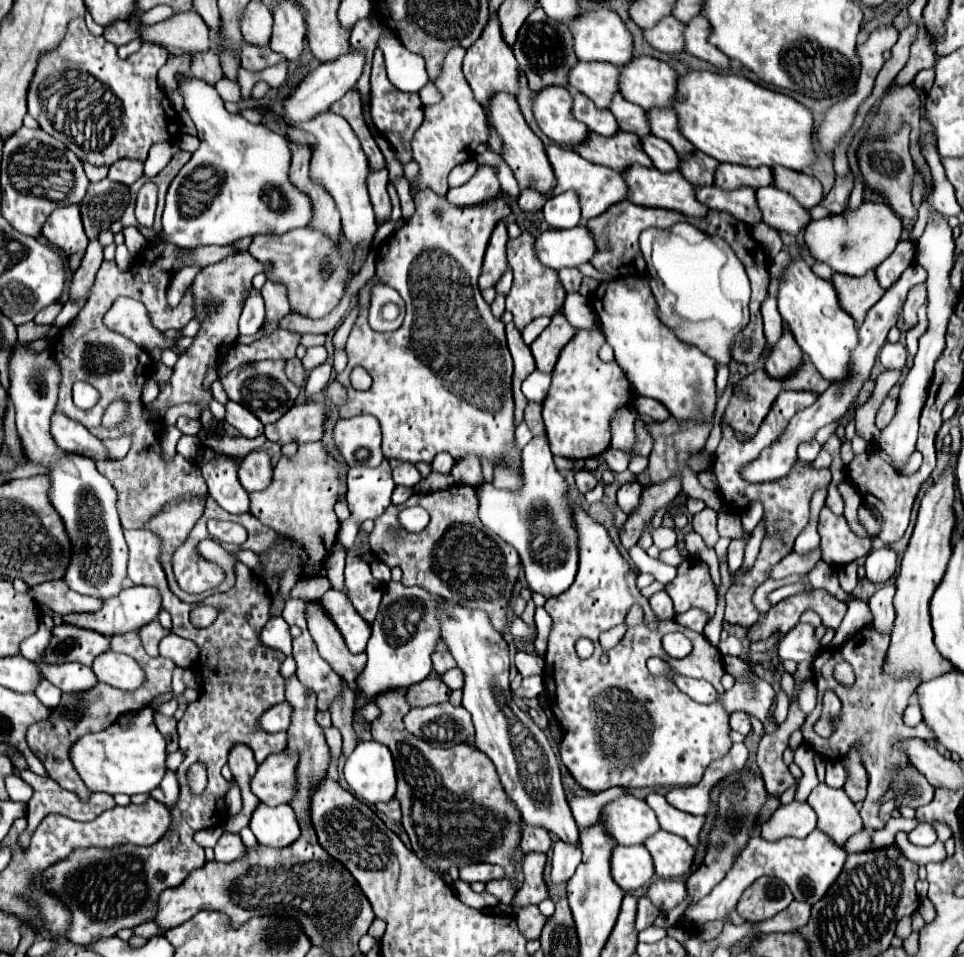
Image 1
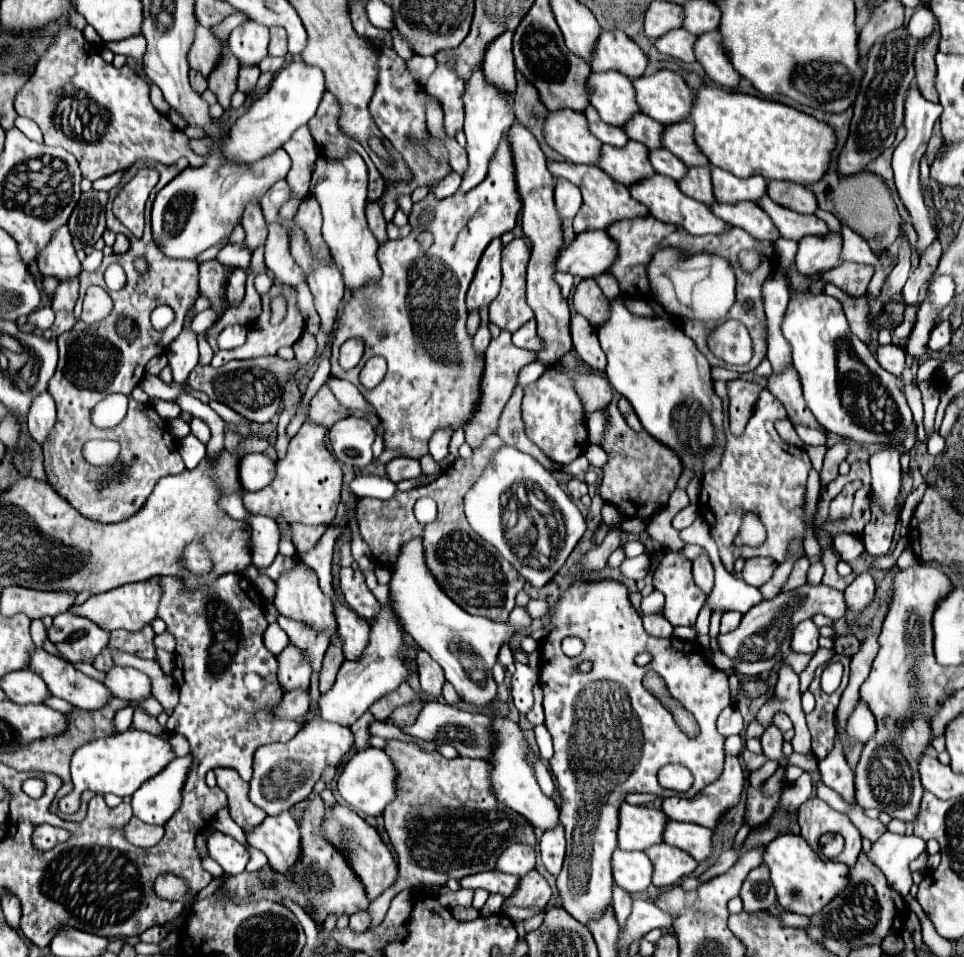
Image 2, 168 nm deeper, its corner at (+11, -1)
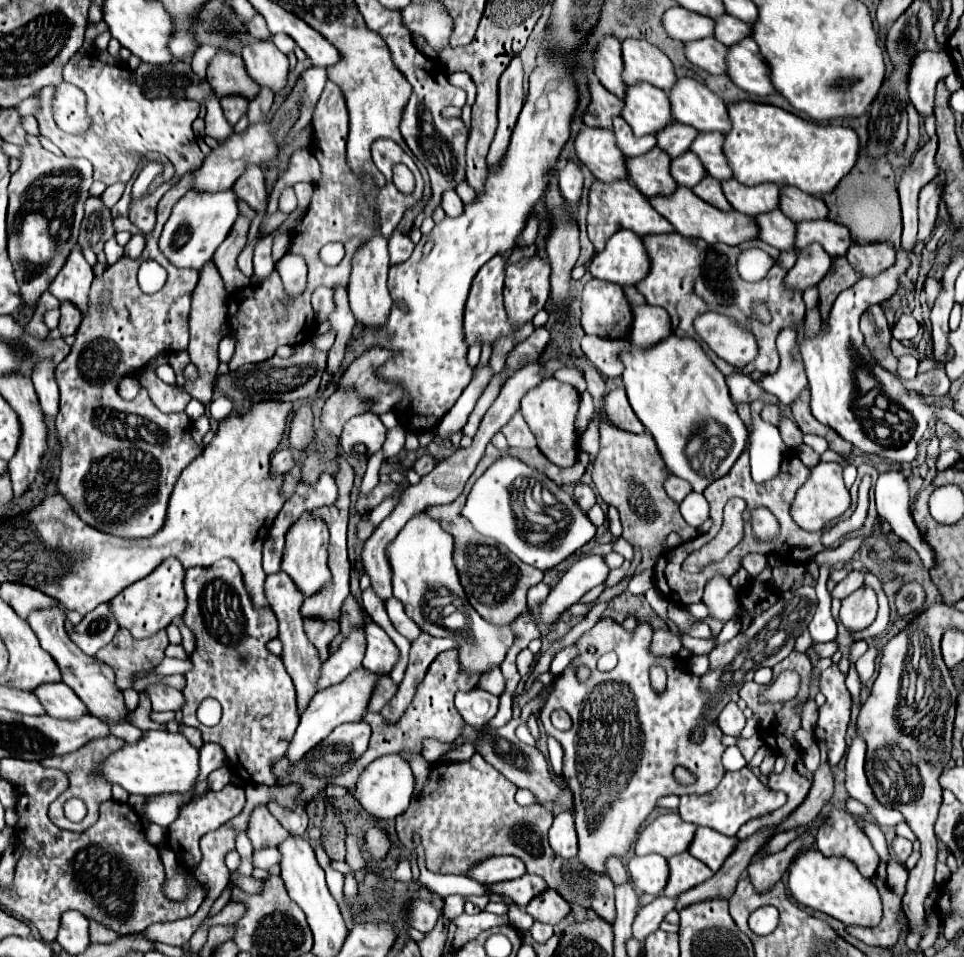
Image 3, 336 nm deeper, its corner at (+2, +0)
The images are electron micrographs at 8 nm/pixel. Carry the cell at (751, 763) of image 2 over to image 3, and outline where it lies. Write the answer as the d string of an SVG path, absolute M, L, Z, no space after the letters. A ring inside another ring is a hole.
M752 735L750 739L744 739L744 737L738 737L738 739L736 739L736 747L742 751L742 755L744 755L746 761L750 761L750 759L754 757L754 753L758 751L760 745L762 745L760 735Z

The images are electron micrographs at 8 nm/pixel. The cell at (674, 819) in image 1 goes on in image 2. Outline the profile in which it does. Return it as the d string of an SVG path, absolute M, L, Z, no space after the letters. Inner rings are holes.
M667 820L663 842L689 852L697 862L705 860L713 852L711 830L697 826L697 824L691 824L691 822L687 824L687 822Z

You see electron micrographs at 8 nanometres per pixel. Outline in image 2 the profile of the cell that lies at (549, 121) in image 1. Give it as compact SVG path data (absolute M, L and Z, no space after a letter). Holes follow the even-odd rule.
M561 108L549 110L543 122L545 142L565 160L575 164L597 164L601 142L587 130L581 112Z

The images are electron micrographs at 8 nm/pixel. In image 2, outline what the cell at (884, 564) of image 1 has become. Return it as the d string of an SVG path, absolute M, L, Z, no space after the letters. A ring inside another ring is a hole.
M863 570L857 574L857 578L849 584L845 590L845 602L847 602L847 612L857 614L863 608L867 608L873 600L875 594L875 580L869 570Z

